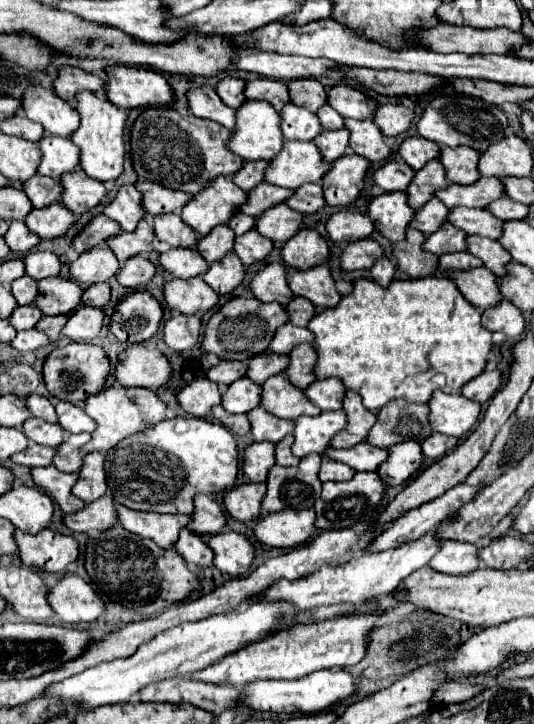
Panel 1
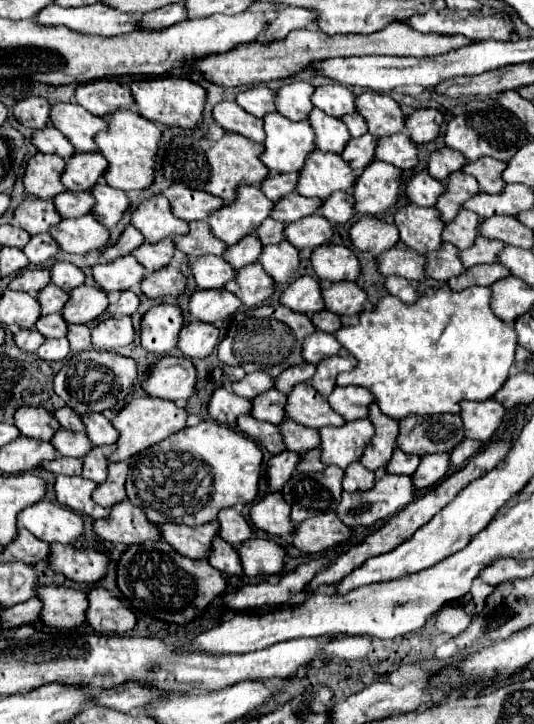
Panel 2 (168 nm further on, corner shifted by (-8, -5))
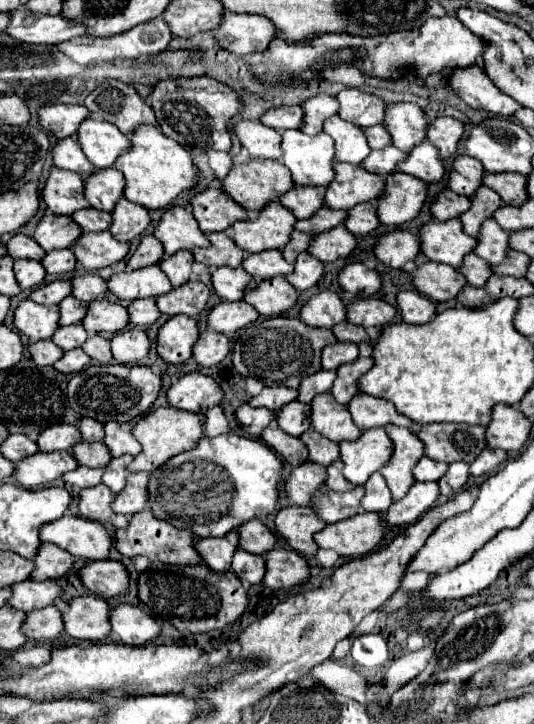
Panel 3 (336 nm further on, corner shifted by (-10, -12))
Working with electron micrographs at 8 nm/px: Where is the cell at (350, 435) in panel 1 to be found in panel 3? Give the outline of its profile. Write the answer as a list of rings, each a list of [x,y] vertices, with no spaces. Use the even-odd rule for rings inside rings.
[[[396,424],[384,426],[388,438],[392,440],[394,452],[390,460],[380,468],[380,474],[384,476],[392,496],[400,500],[406,494],[406,488],[414,484],[414,478],[410,476],[412,466],[422,458],[422,442],[408,430]]]

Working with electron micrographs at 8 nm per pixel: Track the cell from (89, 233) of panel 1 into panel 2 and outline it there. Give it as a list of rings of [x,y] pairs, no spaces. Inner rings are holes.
[[[128,225],[128,227],[124,229],[124,233],[120,235],[118,243],[102,251],[100,261],[102,261],[102,263],[110,263],[110,261],[114,261],[114,259],[118,259],[118,257],[130,255],[132,249],[138,249],[138,247],[140,247],[140,243],[144,243],[144,235],[142,235],[134,225]]]

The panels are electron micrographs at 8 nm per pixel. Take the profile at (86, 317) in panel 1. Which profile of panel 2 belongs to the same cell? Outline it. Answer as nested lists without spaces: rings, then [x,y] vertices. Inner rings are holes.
[[[112,317],[92,325],[92,343],[102,351],[118,351],[136,337],[130,317]]]

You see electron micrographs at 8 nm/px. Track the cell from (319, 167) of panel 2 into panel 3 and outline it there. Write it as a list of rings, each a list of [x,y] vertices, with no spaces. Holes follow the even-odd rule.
[[[334,162],[334,180],[326,188],[324,204],[328,208],[348,210],[354,204],[376,200],[384,190],[384,178],[366,172],[362,166]]]

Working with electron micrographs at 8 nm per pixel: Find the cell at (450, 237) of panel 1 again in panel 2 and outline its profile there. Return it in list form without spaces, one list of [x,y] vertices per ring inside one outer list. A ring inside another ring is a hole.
[[[478,237],[470,249],[460,251],[460,259],[466,267],[482,265],[482,263],[498,263],[498,255],[502,249],[504,249],[502,241]]]

